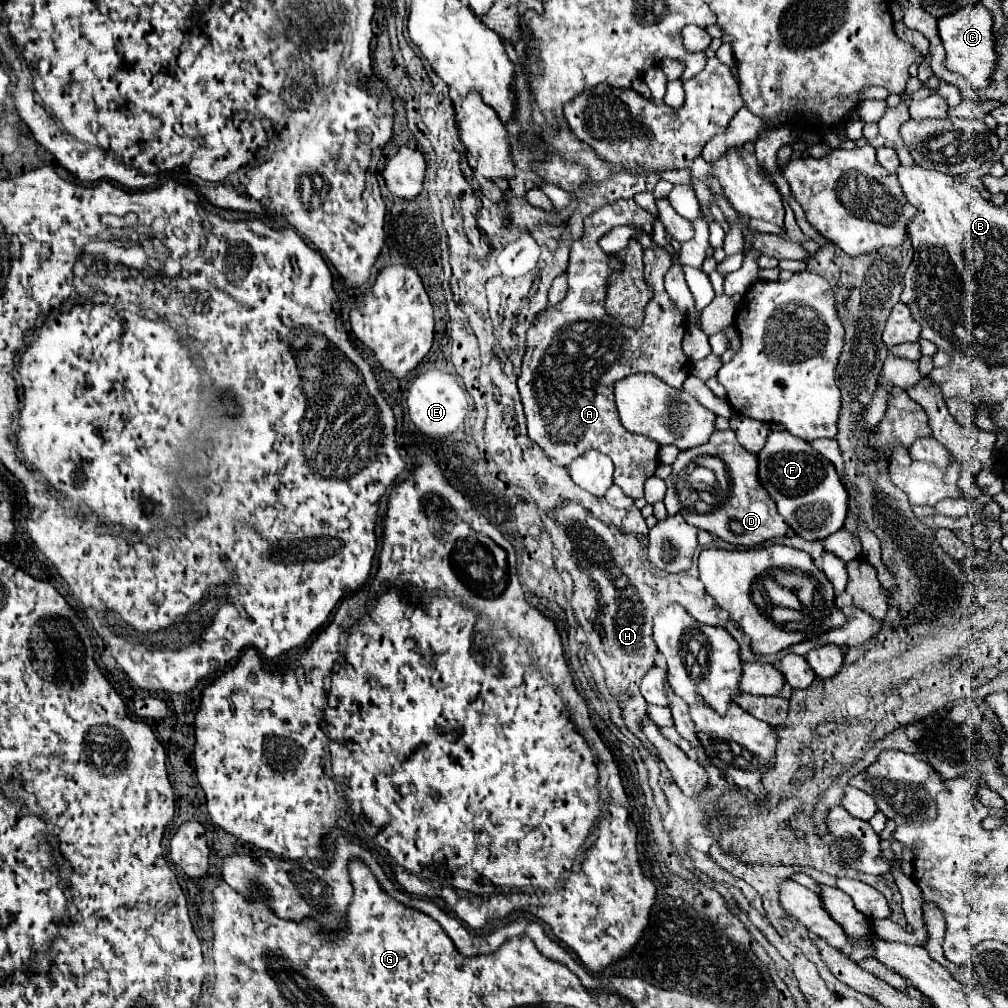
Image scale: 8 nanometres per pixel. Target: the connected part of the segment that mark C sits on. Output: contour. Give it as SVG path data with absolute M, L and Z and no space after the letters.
M977 2L973 6L957 10L955 14L939 18L937 24L939 24L939 36L947 52L947 60L945 60L947 70L963 74L975 90L989 88L993 82L993 74L997 70L997 62L999 62L999 54L995 48L995 36L993 36L991 12L981 2Z

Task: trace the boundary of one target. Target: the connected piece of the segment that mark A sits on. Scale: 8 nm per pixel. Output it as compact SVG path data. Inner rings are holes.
M633 200L607 204L585 218L585 236L571 246L569 266L565 272L569 280L567 296L559 304L539 312L535 322L531 322L517 386L525 408L529 436L545 450L551 462L557 466L569 466L569 462L583 452L599 450L615 464L613 484L623 488L627 496L641 498L645 480L657 470L659 444L647 436L629 432L621 424L613 386L617 380L641 372L657 374L659 380L679 390L683 380L689 376L691 362L681 350L685 318L675 310L663 288L663 276L671 266L671 256L667 252L645 252L645 282L651 286L653 298L647 302L645 320L637 330L621 326L603 310L607 276L611 270L619 268L619 262L611 258L611 254L605 254L597 246L597 240L611 228L631 222L651 234L653 216L641 210ZM555 402L561 402L561 406L555 406Z

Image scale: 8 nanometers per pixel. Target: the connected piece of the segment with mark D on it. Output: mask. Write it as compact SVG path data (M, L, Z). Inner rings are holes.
M715 430L709 438L707 444L695 446L689 450L679 452L677 460L671 464L673 472L665 478L667 484L667 494L665 494L665 506L667 512L673 514L683 514L685 522L691 526L697 526L699 530L707 530L725 542L731 544L741 544L741 546L759 546L771 538L785 536L787 532L787 522L781 518L777 512L777 506L771 498L767 498L767 492L759 484L757 478L757 454L751 454L749 450L743 450L739 446L735 434L731 430ZM693 456L719 456L725 462L725 472L727 472L727 492L717 494L715 490L695 490L695 486L689 486L689 470L693 470Z

